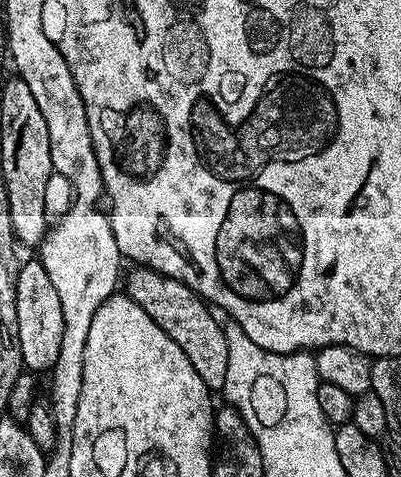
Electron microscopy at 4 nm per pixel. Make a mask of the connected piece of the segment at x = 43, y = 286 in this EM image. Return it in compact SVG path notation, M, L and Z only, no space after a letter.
M39 260L24 261L17 276L17 332L21 332L21 356L31 372L50 371L61 352L61 332L65 332L65 316L61 316L61 296L49 280L49 273Z

